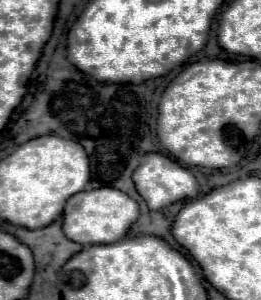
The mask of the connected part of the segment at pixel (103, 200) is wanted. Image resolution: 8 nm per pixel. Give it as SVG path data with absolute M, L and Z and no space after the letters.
M101 187L101 189L77 193L67 201L63 213L63 233L71 241L81 245L115 243L121 237L125 237L125 233L137 221L137 217L139 217L139 205L135 199L131 199L127 193L119 189Z

